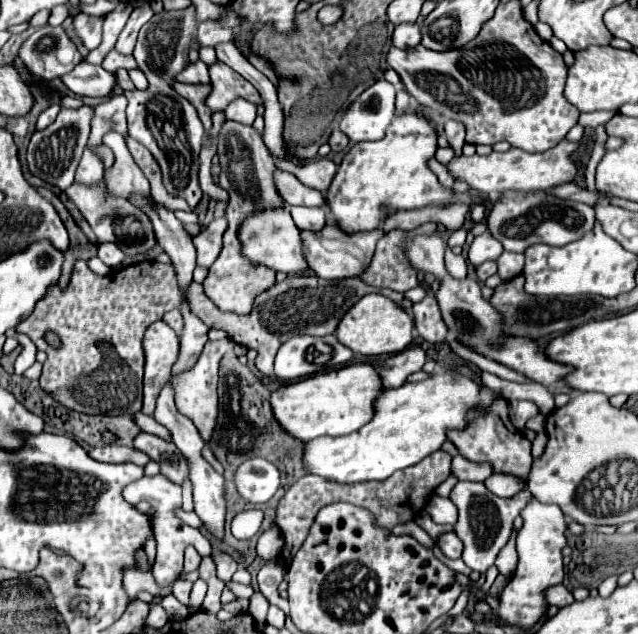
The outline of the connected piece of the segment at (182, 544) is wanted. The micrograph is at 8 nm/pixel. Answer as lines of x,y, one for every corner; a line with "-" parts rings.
157,475
157,477
143,477
139,481
135,481
135,485
127,485
127,489
123,491
125,501
147,501
153,511
155,511
155,541
157,541
157,557
153,563
153,577
159,585
169,585
181,571
183,571
183,551
187,545
195,545
199,554
209,556
212,552
210,541
198,529
193,529
189,525
185,525
175,511
181,509
183,501
181,501
181,487
171,483
167,477

